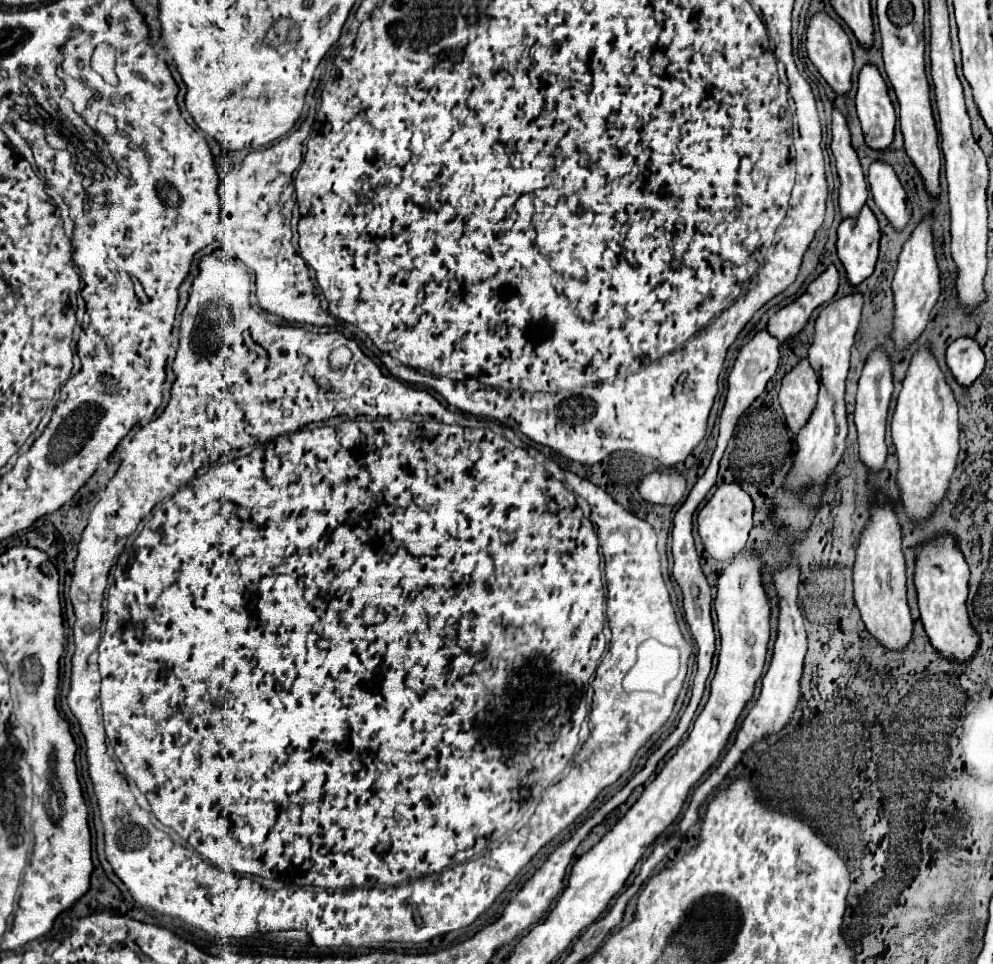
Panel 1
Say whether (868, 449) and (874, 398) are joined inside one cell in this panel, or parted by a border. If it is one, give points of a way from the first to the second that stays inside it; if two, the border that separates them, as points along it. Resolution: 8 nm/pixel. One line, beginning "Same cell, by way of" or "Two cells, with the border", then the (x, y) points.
Same cell, by way of (872, 424)

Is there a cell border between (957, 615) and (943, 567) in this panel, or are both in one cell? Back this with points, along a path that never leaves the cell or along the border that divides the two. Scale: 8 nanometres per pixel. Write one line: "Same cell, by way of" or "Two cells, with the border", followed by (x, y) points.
Same cell, by way of (948, 577)

